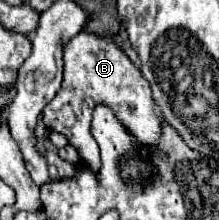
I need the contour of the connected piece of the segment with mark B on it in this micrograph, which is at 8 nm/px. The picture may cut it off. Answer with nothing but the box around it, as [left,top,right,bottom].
[44,31,162,173]

